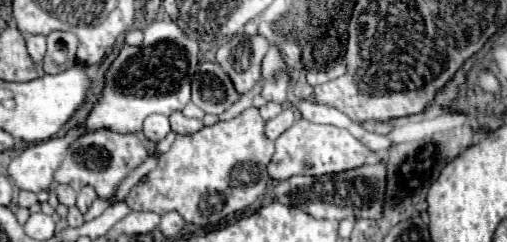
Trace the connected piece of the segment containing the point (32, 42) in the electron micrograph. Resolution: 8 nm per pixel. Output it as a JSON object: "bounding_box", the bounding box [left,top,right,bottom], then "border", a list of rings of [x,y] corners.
{"bounding_box":[25,35,45,63],"border":[[[27,35],[25,41],[27,41],[27,49],[29,49],[31,59],[35,63],[41,63],[45,57],[45,37],[43,35]]]}

